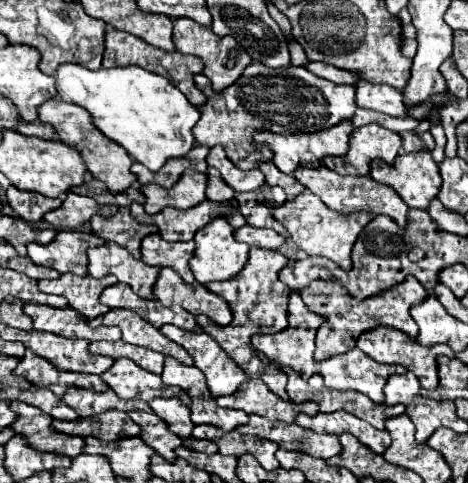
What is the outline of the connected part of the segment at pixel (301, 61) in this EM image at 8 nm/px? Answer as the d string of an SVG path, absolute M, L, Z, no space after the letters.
M286 39L286 41L289 49L291 49L291 61L293 61L293 65L307 65L309 57L305 55L303 47L296 41L291 41L291 39Z

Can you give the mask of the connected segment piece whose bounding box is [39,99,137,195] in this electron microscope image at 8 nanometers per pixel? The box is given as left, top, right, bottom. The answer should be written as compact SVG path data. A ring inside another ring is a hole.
M49 99L39 107L39 121L53 125L59 141L73 147L73 149L77 149L79 155L83 157L83 163L85 163L87 171L95 179L103 181L113 195L125 191L127 187L131 187L137 181L133 177L133 173L129 171L129 167L133 163L131 157L125 153L125 149L113 145L113 141L109 141L103 133L93 129L93 121L89 121L89 113L85 113L85 109L81 109L73 103L63 103L59 99Z

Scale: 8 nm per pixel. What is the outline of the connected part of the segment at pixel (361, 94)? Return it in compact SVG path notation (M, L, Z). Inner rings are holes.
M359 81L355 103L361 109L373 109L391 117L407 117L403 95L389 85L373 85L369 81Z

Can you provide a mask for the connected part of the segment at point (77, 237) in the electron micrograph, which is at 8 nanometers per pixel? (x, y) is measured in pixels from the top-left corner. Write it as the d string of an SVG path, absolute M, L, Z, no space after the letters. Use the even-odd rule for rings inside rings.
M59 231L49 245L27 245L27 257L35 265L51 267L59 273L75 273L79 277L87 275L87 249L103 245L101 237L93 233L79 231Z

